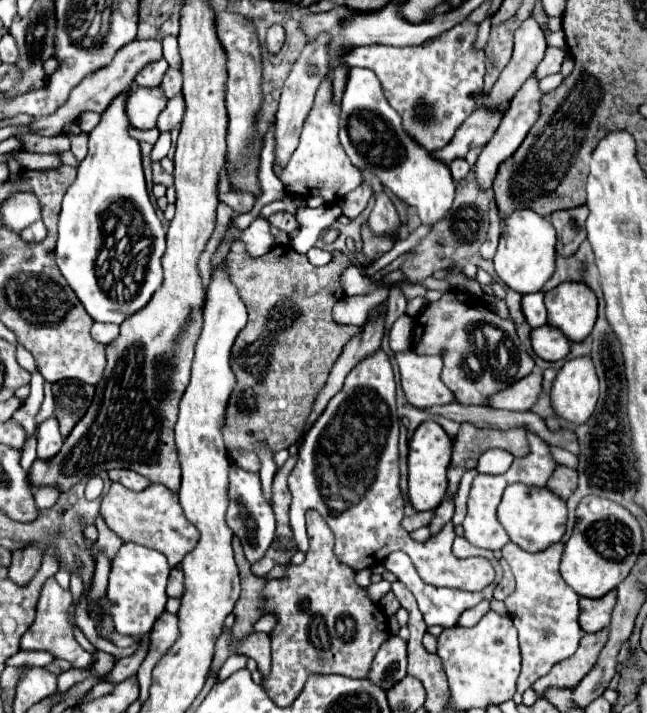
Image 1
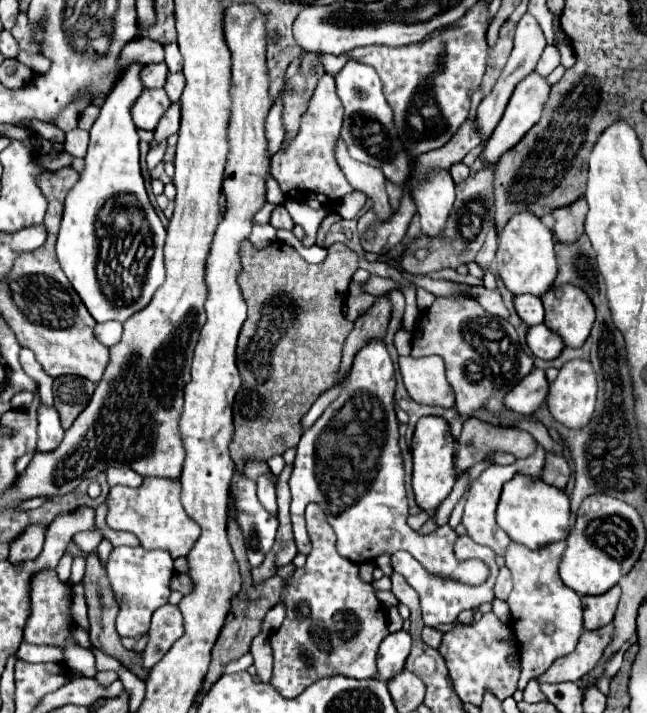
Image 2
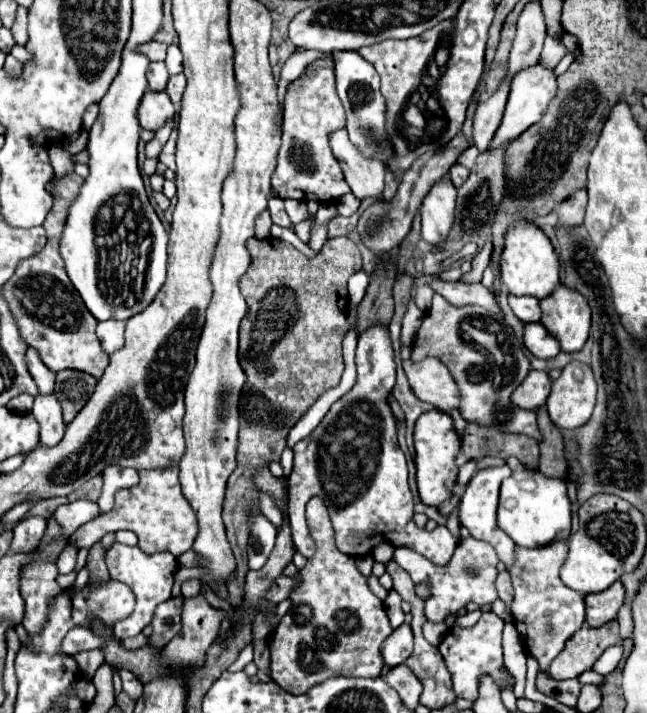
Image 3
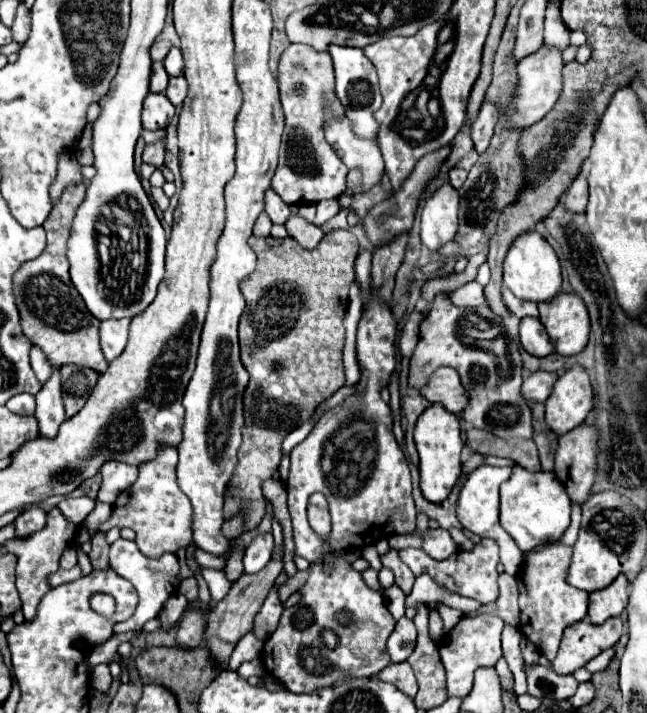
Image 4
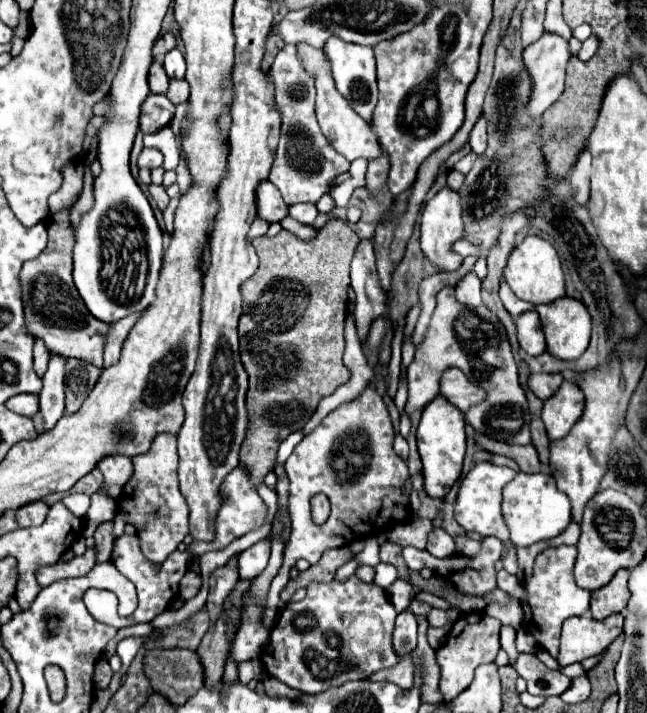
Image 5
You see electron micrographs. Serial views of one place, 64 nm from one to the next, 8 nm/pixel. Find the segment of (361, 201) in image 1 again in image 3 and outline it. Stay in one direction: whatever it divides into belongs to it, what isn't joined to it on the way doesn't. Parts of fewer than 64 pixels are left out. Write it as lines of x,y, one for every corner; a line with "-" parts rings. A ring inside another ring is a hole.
352,192
346,194
344,198
340,198
340,200
336,202
336,208
338,208
338,212
340,212
342,216
350,216
352,212
358,210
358,206
360,206
360,200
358,200

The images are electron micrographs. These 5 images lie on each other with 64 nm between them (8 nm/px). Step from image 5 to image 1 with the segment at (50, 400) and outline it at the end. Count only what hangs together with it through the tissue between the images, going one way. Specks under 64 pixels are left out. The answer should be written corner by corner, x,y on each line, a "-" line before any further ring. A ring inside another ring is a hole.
56,416
46,418
46,420
38,426
36,440
38,440
38,458
42,458
42,460
52,458
52,456
60,450
64,438
62,438
62,434
60,434
60,430
58,430

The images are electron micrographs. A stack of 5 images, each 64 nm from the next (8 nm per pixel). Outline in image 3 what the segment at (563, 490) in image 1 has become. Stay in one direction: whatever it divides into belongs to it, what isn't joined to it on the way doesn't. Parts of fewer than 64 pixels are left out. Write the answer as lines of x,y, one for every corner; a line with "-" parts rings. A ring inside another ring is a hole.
544,406
536,408
538,414
538,430
542,434
540,442
540,466
538,470
544,476
562,478
566,476
566,460
564,460
564,446
562,446
562,434
548,418
548,412

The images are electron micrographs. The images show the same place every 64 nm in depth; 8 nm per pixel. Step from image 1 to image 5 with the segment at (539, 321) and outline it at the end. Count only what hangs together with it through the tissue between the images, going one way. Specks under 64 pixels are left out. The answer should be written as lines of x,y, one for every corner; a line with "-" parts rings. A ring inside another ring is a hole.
502,280
502,284
500,284
500,298
502,298
506,310
508,310
512,316
518,316
518,314
522,314
522,312
526,312
526,310
532,310
532,304
516,298
516,294
512,294
510,286
508,286
504,280

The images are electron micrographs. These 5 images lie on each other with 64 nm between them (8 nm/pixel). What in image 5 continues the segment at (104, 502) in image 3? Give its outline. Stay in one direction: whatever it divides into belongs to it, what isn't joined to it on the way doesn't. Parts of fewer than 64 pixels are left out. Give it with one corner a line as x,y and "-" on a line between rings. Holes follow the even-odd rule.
112,454
108,458
102,458
98,462
98,468
104,474
104,484
108,486
108,494
112,498
118,498
122,492
122,486
132,476
132,462
122,454

